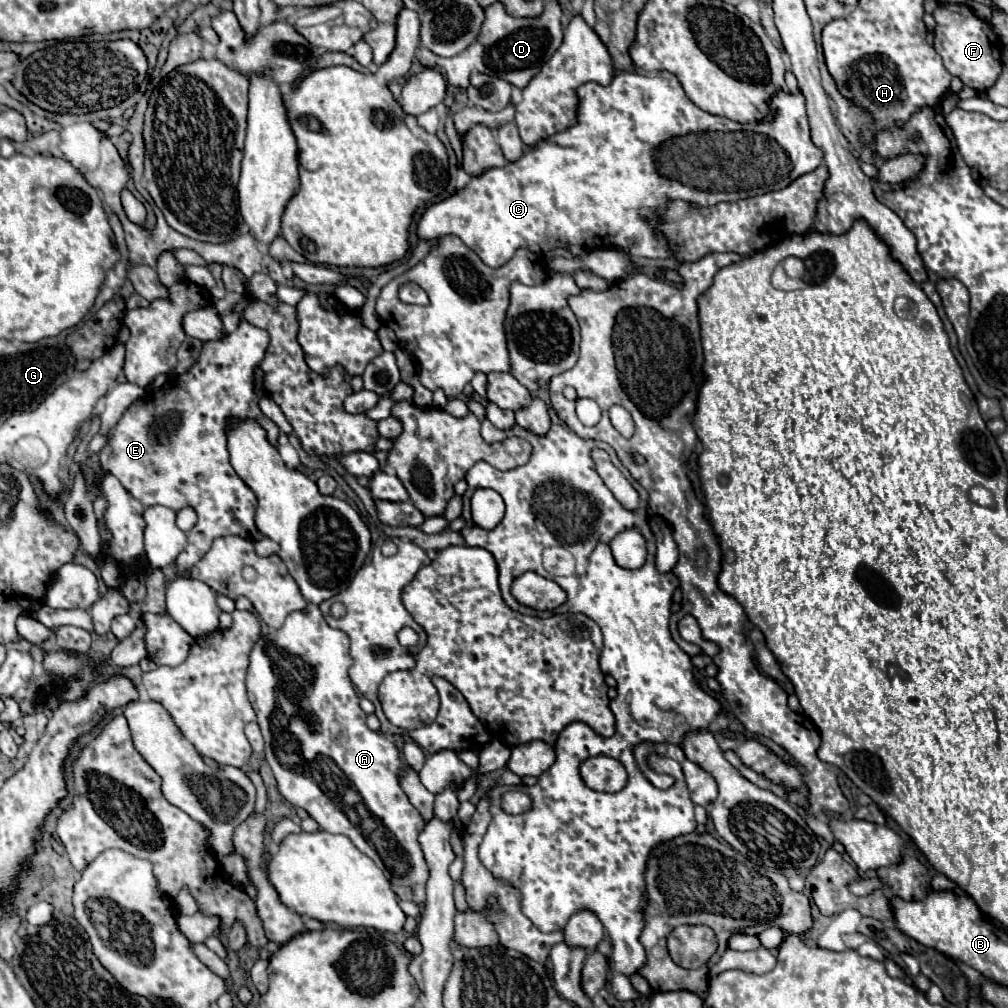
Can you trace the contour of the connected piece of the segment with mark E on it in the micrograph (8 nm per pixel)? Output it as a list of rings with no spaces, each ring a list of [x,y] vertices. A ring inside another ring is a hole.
[[[241,320],[239,328],[227,334],[223,340],[205,342],[201,358],[191,370],[169,378],[159,390],[145,394],[123,412],[119,422],[107,432],[107,446],[99,452],[99,464],[103,472],[113,474],[123,484],[123,488],[145,508],[161,504],[175,512],[179,512],[181,508],[193,508],[197,512],[197,524],[189,532],[187,546],[175,558],[175,570],[179,574],[189,572],[209,552],[215,538],[241,536],[251,542],[263,538],[263,534],[255,526],[255,494],[243,484],[243,480],[239,480],[239,476],[235,476],[235,470],[229,464],[227,436],[223,436],[223,424],[227,424],[227,416],[253,418],[263,424],[263,428],[267,430],[267,438],[273,446],[277,446],[279,428],[259,410],[259,398],[253,392],[253,372],[265,358],[267,346],[269,334],[249,324],[247,320]]]

